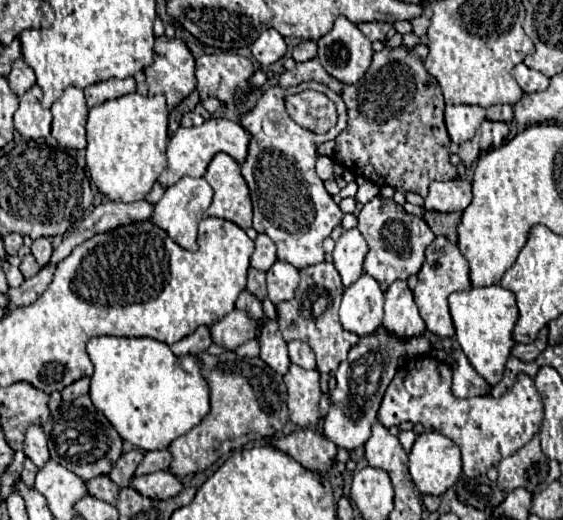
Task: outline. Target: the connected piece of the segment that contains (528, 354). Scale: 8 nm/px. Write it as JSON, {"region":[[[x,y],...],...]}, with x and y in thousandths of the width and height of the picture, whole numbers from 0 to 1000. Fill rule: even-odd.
{"region":[[[968,631],[968,635],[957,642],[957,650],[954,650],[950,658],[943,658],[943,662],[915,662],[911,673],[908,673],[908,681],[911,681],[915,688],[929,692],[929,696],[947,696],[947,692],[972,669],[968,638],[972,638],[972,631]]]}

